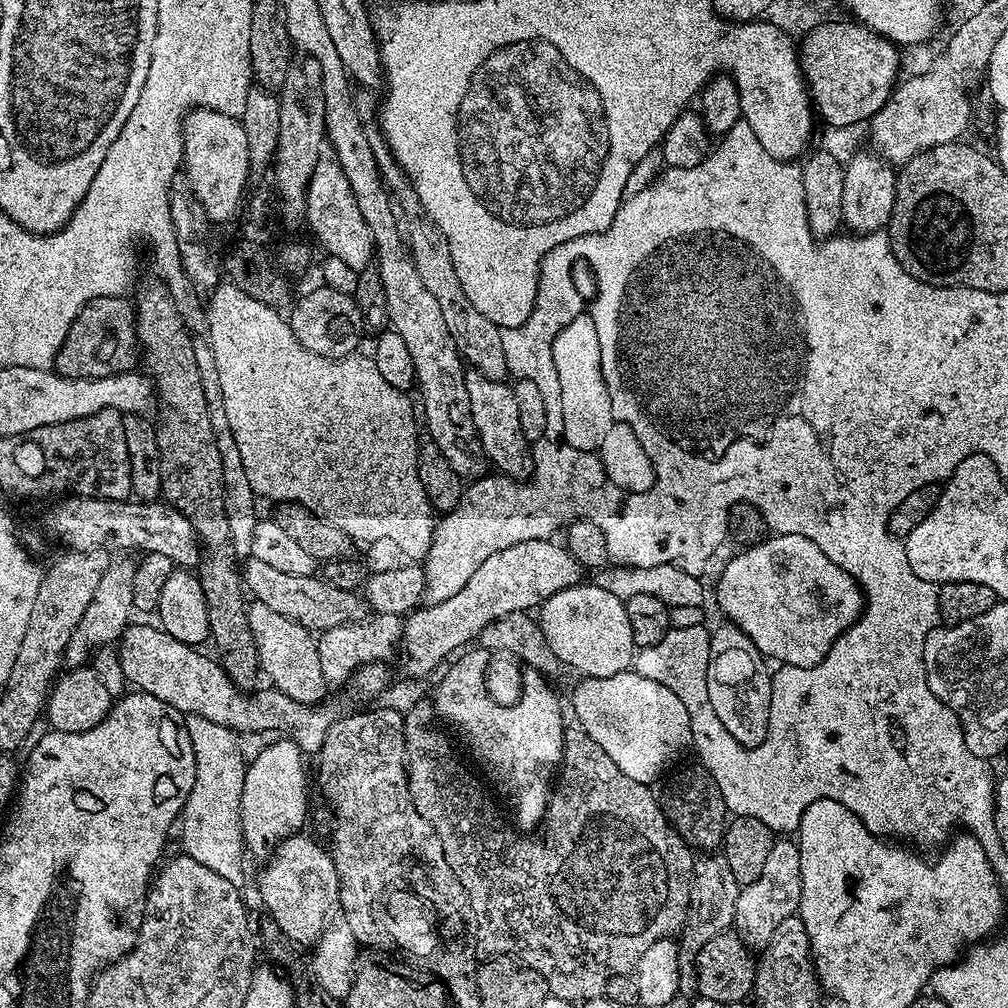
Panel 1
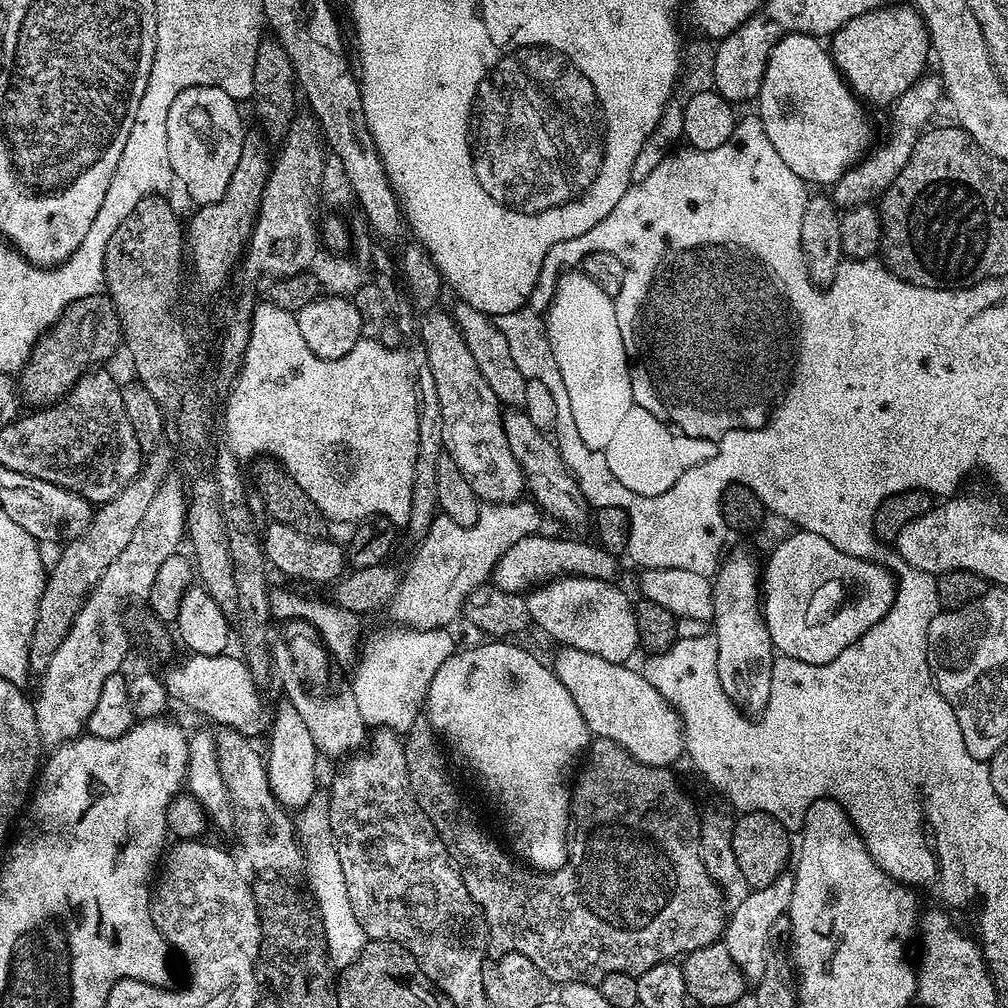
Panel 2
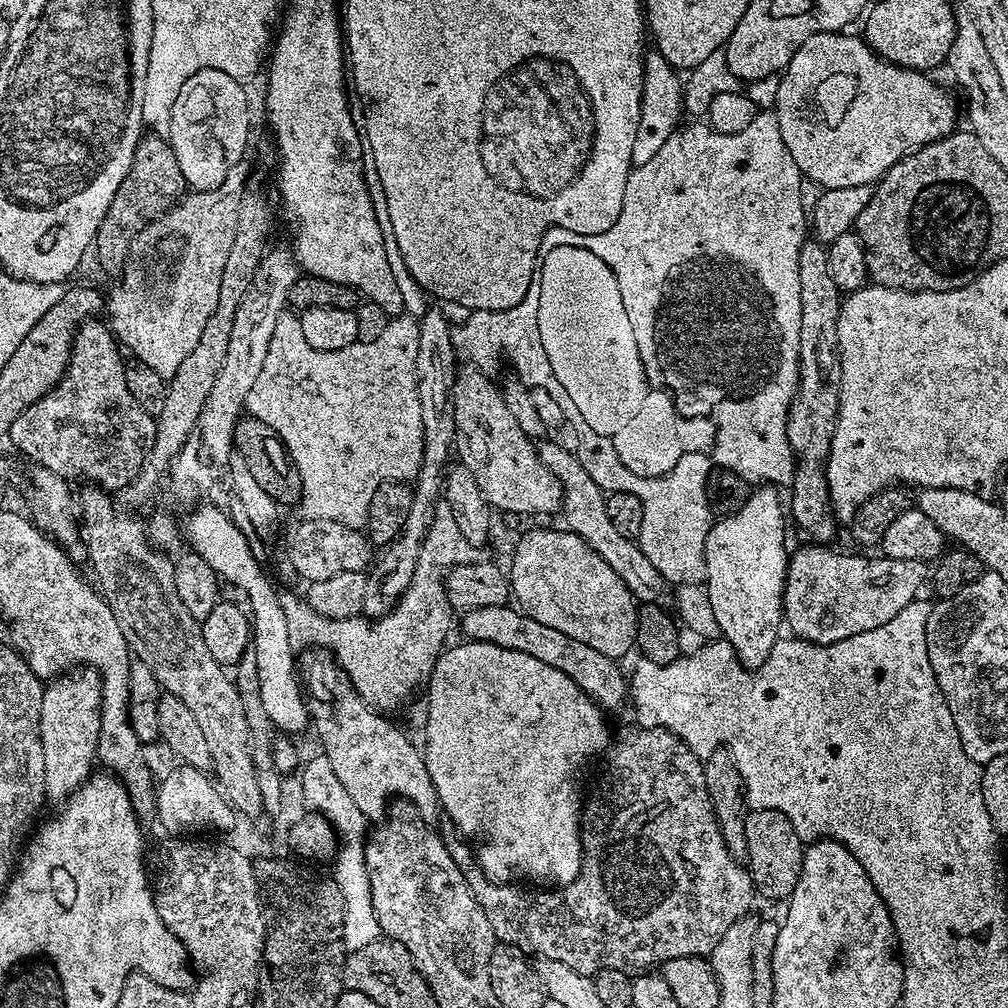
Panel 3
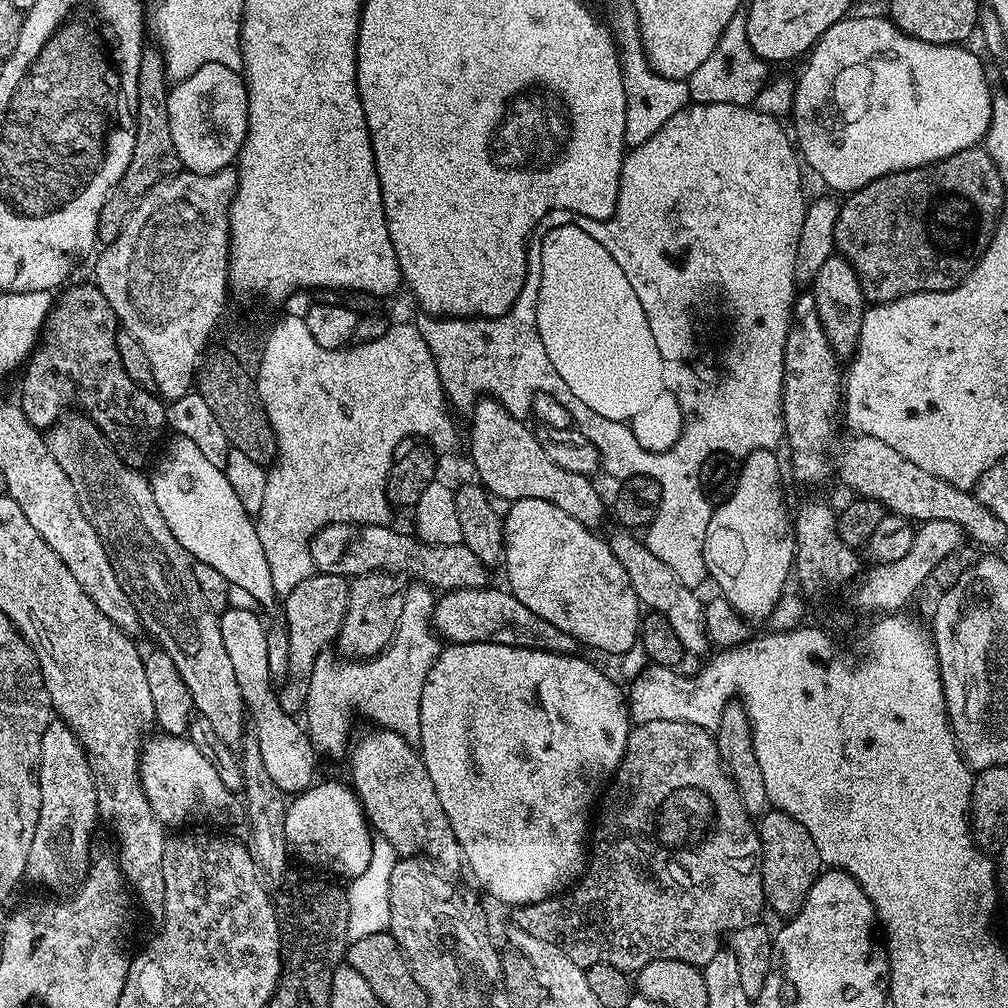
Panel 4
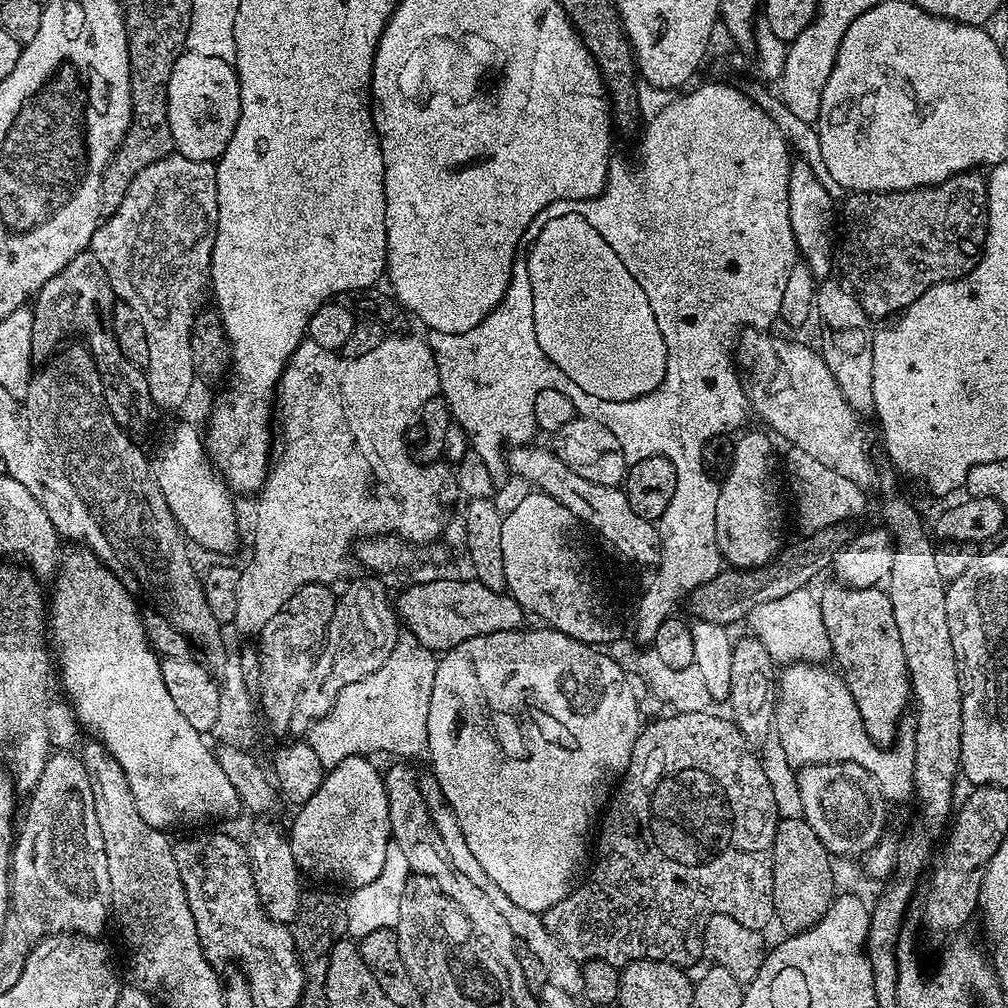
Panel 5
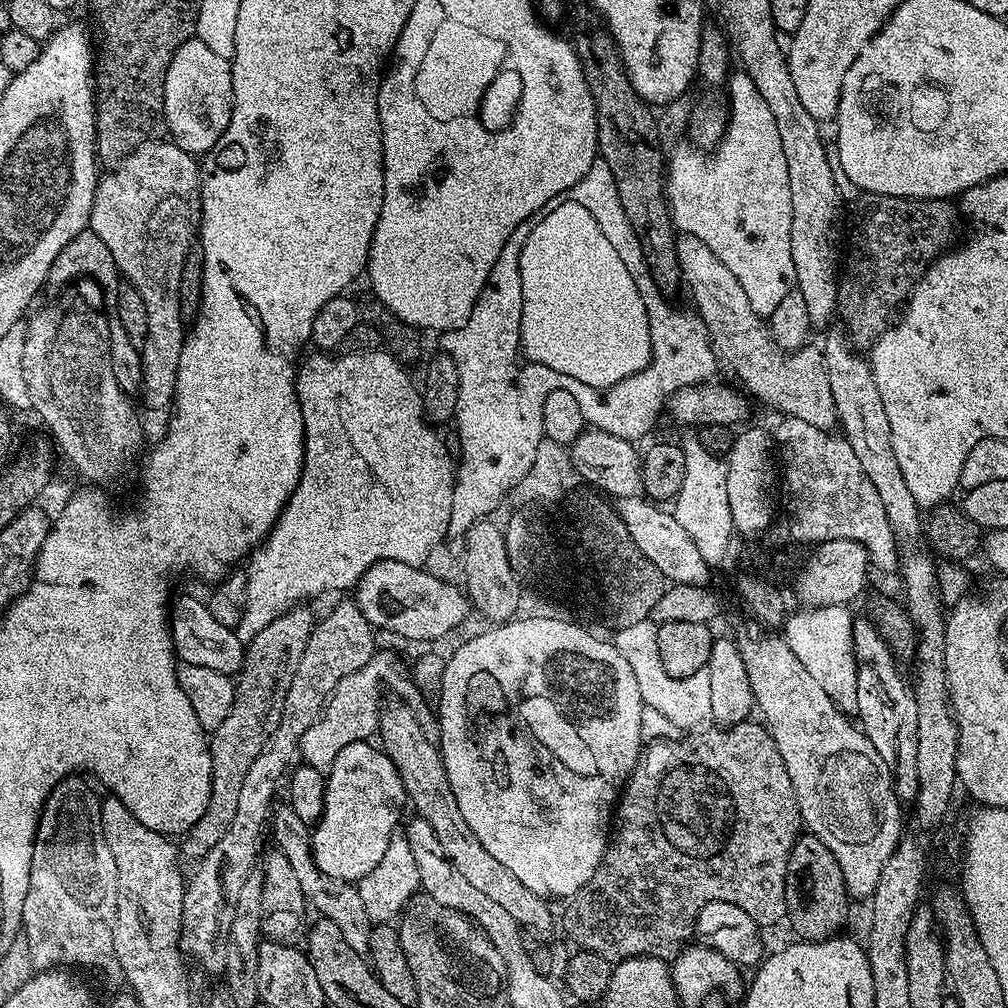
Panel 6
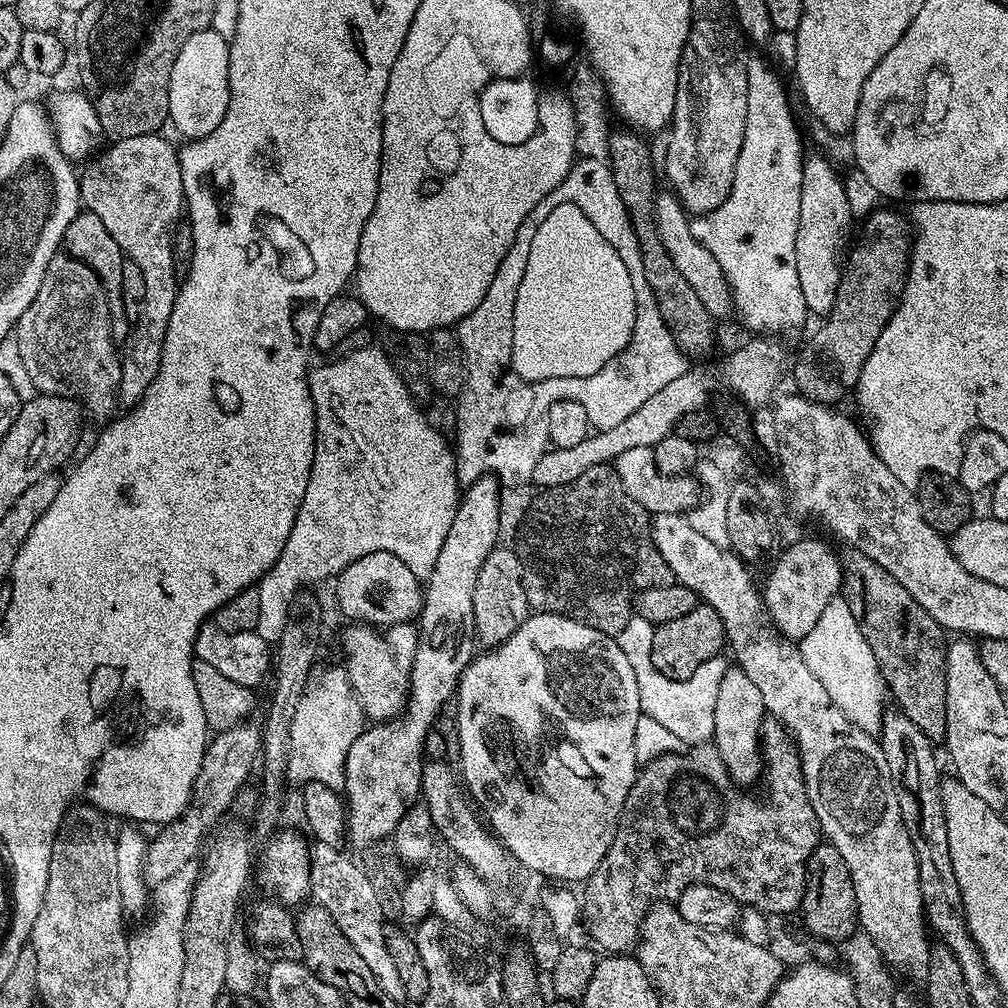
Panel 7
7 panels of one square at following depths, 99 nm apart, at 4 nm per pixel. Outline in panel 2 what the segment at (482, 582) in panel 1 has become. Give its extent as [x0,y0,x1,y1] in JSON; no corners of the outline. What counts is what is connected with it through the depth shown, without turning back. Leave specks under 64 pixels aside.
[490,534,617,594]

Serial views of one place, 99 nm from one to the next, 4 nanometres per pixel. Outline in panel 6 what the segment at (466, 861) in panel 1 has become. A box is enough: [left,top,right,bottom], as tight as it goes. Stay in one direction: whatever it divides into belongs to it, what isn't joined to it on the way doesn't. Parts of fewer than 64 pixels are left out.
[562,722,802,962]

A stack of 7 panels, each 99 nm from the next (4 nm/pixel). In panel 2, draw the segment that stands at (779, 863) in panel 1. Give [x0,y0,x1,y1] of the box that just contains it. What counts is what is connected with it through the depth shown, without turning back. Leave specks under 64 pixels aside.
[722,874,794,982]

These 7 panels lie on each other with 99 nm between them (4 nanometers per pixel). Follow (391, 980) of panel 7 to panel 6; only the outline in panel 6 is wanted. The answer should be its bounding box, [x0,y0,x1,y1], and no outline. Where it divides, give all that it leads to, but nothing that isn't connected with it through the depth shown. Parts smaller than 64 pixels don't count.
[268,804,374,955]

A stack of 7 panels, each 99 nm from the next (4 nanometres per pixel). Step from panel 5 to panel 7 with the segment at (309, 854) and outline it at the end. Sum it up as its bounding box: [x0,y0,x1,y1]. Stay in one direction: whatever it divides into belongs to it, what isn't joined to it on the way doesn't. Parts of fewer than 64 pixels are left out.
[342,474,502,844]

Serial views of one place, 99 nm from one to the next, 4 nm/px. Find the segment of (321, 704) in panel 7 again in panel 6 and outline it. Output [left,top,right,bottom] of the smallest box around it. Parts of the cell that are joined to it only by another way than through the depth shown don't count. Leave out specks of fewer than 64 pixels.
[299,650,433,773]

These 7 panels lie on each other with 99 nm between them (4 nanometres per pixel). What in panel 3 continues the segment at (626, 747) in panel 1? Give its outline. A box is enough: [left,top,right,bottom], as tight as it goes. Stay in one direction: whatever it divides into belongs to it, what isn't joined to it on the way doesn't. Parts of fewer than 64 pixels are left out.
[462,605,628,711]

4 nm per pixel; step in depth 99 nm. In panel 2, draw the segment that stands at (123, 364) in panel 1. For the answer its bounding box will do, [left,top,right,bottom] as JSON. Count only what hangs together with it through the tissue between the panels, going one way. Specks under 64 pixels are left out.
[18,294,122,406]

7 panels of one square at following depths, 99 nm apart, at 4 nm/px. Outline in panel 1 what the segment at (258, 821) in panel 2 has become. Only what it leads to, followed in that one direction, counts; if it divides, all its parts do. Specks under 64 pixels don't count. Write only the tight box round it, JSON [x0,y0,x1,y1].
[260,834,340,945]

